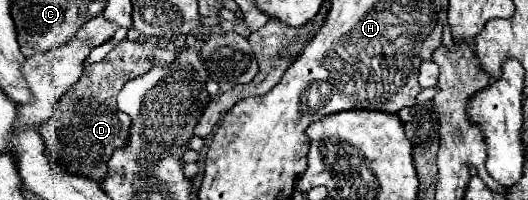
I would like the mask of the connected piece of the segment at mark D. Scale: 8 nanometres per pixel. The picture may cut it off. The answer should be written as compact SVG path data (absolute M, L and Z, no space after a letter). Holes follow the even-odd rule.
M121 41L103 61L87 67L83 77L59 99L53 117L39 127L39 133L47 143L51 163L101 183L107 173L107 159L127 141L131 127L129 115L121 113L117 107L119 91L137 75L147 73L155 65L169 65L173 59L175 53L157 47L157 43ZM149 57L155 57L153 65L149 63Z

